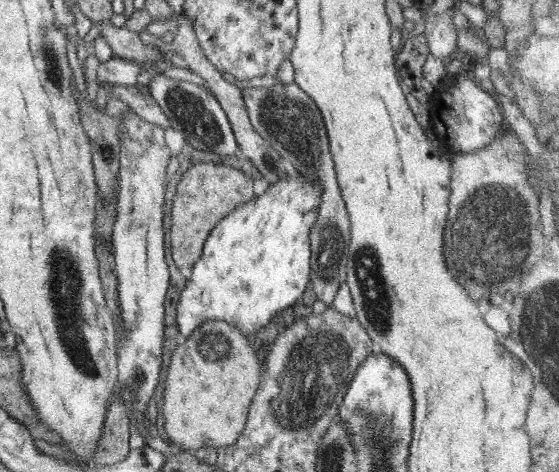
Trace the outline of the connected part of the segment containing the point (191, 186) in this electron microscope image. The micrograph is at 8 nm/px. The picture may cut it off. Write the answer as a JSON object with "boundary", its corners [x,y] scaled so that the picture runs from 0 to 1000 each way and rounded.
{"boundary":[[[381,345],[331,347],[313,383],[313,411],[302,443],[304,481],[302,502],[306,517],[306,542],[311,559],[320,570],[329,564],[343,564],[360,540],[367,504],[383,477],[413,451],[426,434],[444,428],[451,417],[451,381],[429,358]]]}

